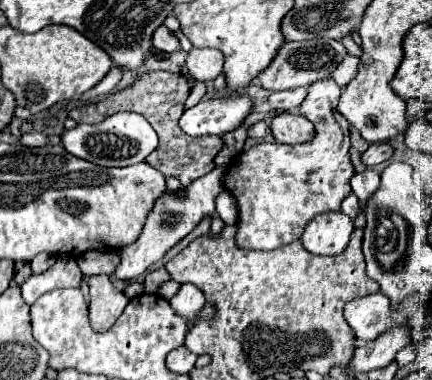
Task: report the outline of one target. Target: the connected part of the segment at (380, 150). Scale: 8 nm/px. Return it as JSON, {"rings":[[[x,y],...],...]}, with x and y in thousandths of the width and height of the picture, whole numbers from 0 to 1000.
{"rings":[[[859,379],[854,395],[836,411],[836,426],[859,442],[868,432],[882,432],[882,426],[900,421],[905,405],[910,405],[910,389],[900,379]]]}

